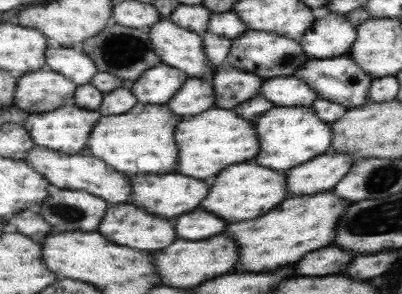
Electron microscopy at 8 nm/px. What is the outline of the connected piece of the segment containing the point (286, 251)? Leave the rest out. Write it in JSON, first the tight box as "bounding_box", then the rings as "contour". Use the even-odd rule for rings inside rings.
{"bounding_box":[225,191,351,273],"contour":[[[323,191],[317,195],[291,197],[287,203],[283,203],[283,207],[275,207],[275,211],[269,211],[259,219],[229,223],[225,233],[231,235],[239,247],[243,247],[243,267],[239,267],[239,271],[269,273],[297,263],[297,259],[309,251],[327,247],[335,241],[335,231],[338,231],[335,225],[340,225],[343,213],[350,209],[351,204],[349,199],[343,199],[335,191]]]}

